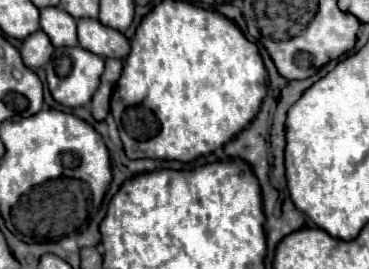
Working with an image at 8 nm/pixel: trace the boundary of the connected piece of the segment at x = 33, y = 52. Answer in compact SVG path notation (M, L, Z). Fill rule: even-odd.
M39 30L39 32L35 32L23 40L23 46L19 52L21 52L25 66L31 70L37 70L49 62L51 54L53 54L53 46L51 46L47 34L43 34Z

